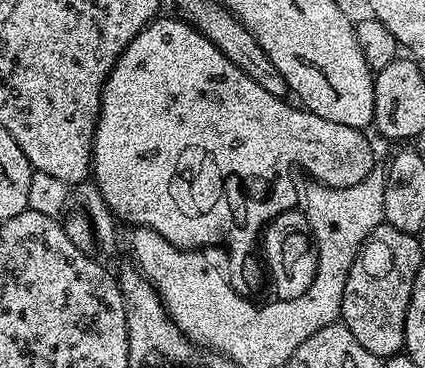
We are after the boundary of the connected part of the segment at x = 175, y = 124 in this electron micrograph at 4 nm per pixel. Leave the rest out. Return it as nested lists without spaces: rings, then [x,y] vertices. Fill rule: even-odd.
[[[181,17],[174,19],[155,18],[149,23],[134,40],[128,45],[118,58],[118,64],[114,66],[110,79],[102,90],[102,108],[98,114],[98,124],[94,134],[94,165],[92,168],[93,182],[98,182],[97,194],[101,195],[106,206],[114,212],[119,220],[127,219],[134,227],[151,227],[156,233],[160,233],[172,245],[187,249],[204,249],[208,245],[206,237],[200,233],[200,221],[198,213],[202,207],[202,191],[212,201],[212,207],[232,207],[230,203],[230,191],[238,191],[238,183],[246,183],[246,175],[278,175],[278,167],[306,167],[310,163],[310,147],[318,147],[322,143],[322,135],[330,135],[330,179],[331,187],[351,187],[360,185],[369,175],[375,174],[374,147],[366,136],[365,130],[352,125],[340,125],[339,123],[324,123],[318,120],[316,113],[303,109],[293,102],[287,101],[280,96],[272,96],[268,89],[256,85],[244,69],[232,65],[208,37],[200,34],[191,23],[186,23]]]

